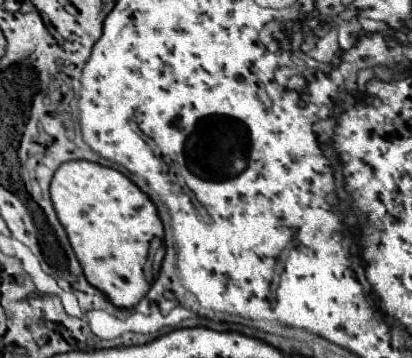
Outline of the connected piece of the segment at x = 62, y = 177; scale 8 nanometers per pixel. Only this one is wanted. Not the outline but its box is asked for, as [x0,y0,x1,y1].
[50,160,164,308]

